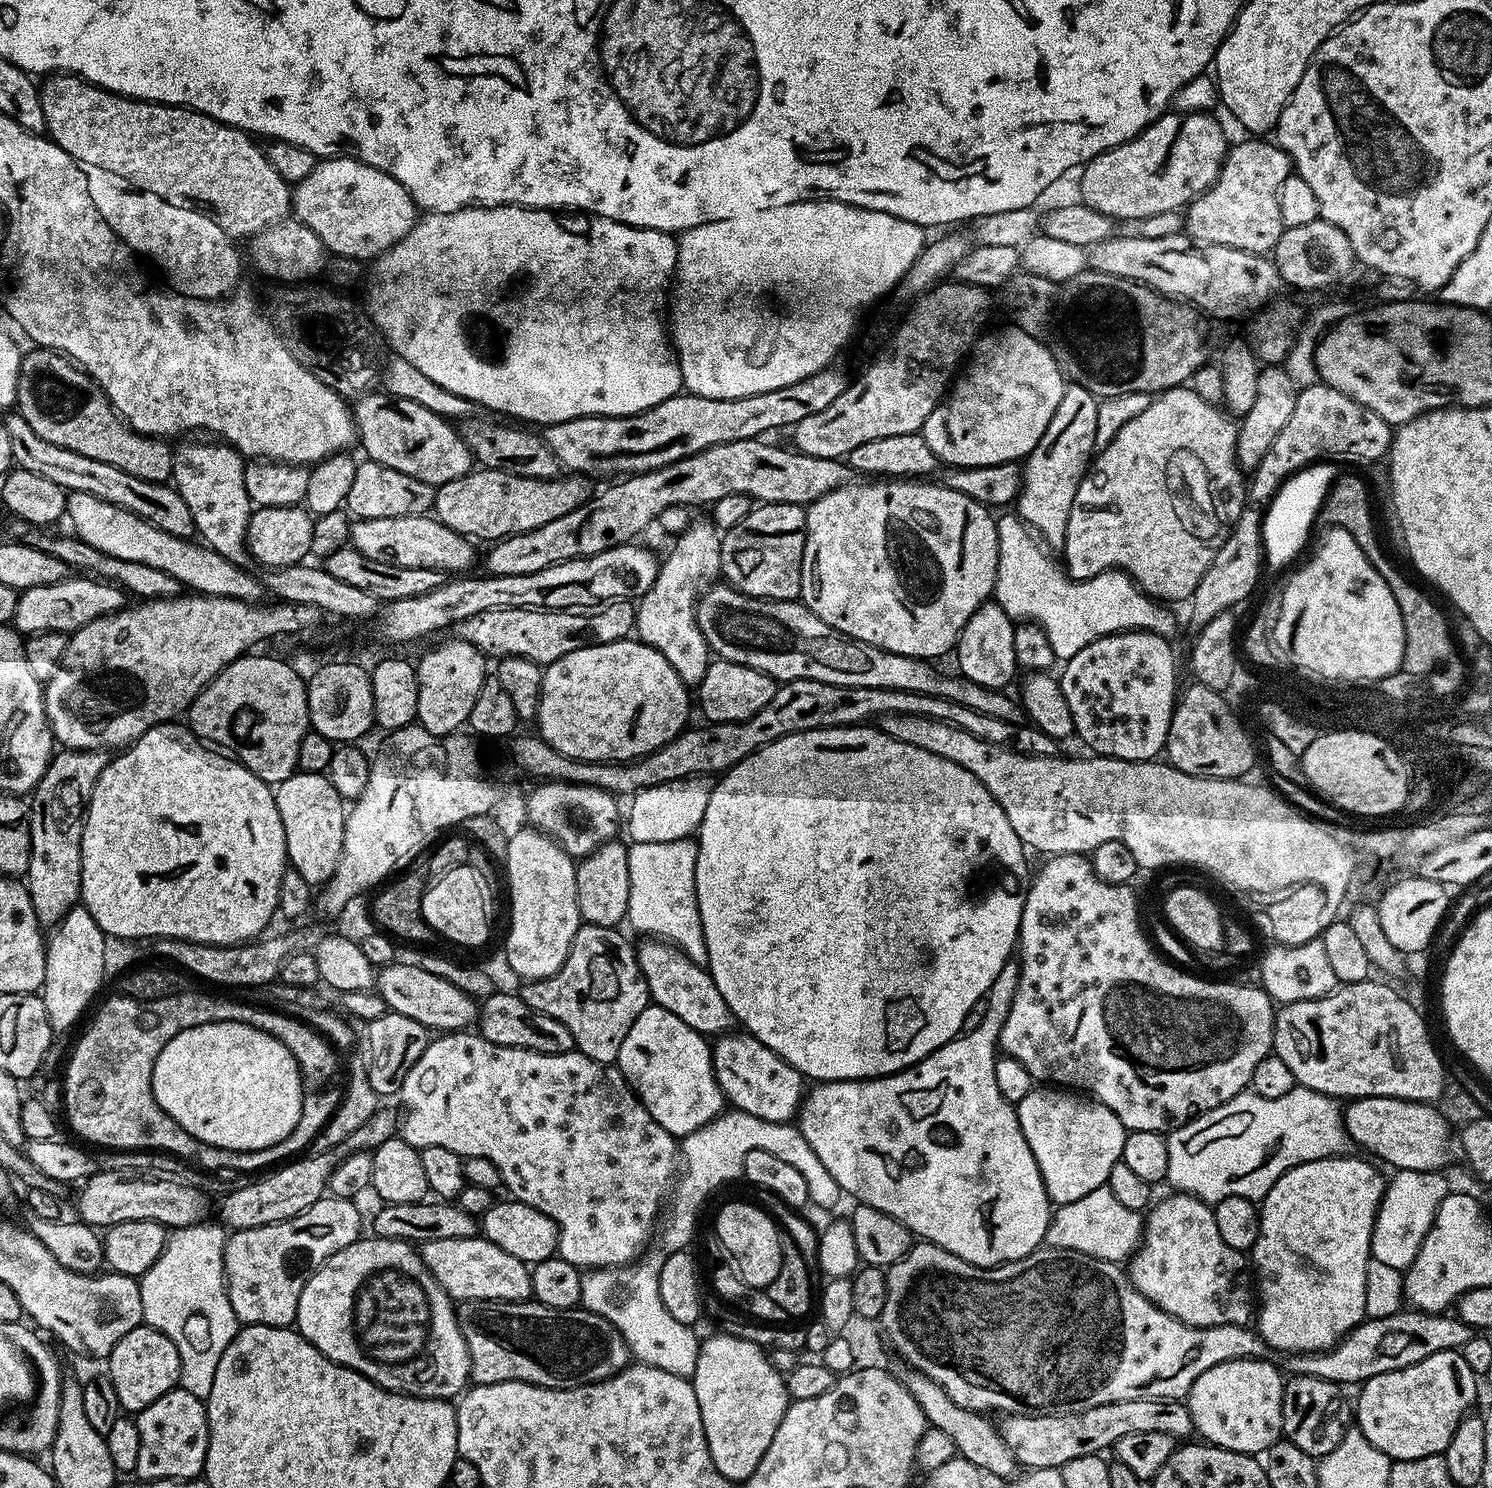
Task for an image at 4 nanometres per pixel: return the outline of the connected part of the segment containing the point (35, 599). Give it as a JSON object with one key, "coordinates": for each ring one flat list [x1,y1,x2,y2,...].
{"coordinates":[[65,578,47,584,23,589,16,598,14,627,21,634,33,632,62,632,71,634,76,629,86,626,100,616,118,612,126,604,126,593,123,588,95,578]]}

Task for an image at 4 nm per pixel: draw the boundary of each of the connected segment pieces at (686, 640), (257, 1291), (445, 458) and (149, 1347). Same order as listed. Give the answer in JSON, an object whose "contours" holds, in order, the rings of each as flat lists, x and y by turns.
{"contours":[[[693,519,688,527,675,537,676,545,673,546,672,553,660,560,660,569,654,578,654,584,650,586,650,590,646,590,644,595,639,597,638,603,635,605,636,626,634,632,640,643,648,644,663,654,666,662,670,662,670,666,674,666,678,678,682,678,682,682,689,686,700,685,710,663,710,649,696,621,696,605,698,603,696,587,699,586,704,572,716,574,720,570,722,536,715,524,707,519,704,520]],[[325,1195,314,1206,302,1210,294,1218,286,1218,282,1222,274,1222,266,1226,235,1229,224,1242,224,1283,228,1285,230,1306,234,1310,237,1321,241,1325,257,1324,258,1326,274,1326,287,1328,295,1325,298,1314,298,1298,302,1298,302,1290,306,1282,330,1257,338,1254,338,1250,346,1250,355,1240,361,1239,360,1212,351,1199]],[[380,390,369,391,357,400,360,401,354,404,356,435,367,459,390,466,390,470,402,470,402,474,410,474,433,486,473,471,472,452,459,431,444,417,426,410,426,406,418,406,418,402,400,400]],[[141,1326,130,1330,106,1357,108,1369,106,1375,114,1386,114,1394,118,1394,118,1402,125,1413,135,1414,150,1402,162,1398,171,1388,180,1383,180,1359,178,1350,166,1334,158,1330]]]}

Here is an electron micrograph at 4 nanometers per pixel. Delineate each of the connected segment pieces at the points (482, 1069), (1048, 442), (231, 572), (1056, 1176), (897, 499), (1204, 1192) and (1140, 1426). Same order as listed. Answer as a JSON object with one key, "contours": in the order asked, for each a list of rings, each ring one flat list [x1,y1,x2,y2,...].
{"contours":[[[472,1030,440,1034,429,1039,426,1050,422,1050,422,1058,418,1058,418,1062,414,1062,414,1066,406,1074,398,1093,399,1100,404,1107,404,1116,402,1112,402,1123,399,1125,398,1132,407,1144,417,1150,442,1146,446,1150,454,1150,454,1154,462,1158,469,1156,490,1158,490,1162,498,1166,503,1187,505,1189,508,1187,507,1195,511,1199,521,1200,524,1204,534,1206,534,1210,542,1210,542,1214,546,1214,556,1223,560,1235,558,1255,581,1270,619,1268,633,1263,649,1247,654,1229,658,1224,658,1217,678,1180,677,1137,671,1136,669,1132,662,1130,662,1126,658,1126,658,1122,654,1122,646,1106,638,1099,632,1087,624,1079,624,1075,620,1073,619,1067,594,1062,594,1058,586,1058,586,1054,575,1050,562,1054,542,1054,525,1048,498,1046]],[[1069,383,1038,446,1034,446,1032,453,1022,461,1020,495,1014,501,1014,508,1020,519,1049,549,1064,547,1074,494,1078,494,1078,486,1097,451,1099,430,1100,405,1097,397,1083,383]],[[70,492,65,497,64,504,65,517,69,519,73,528,73,533,80,540,94,546,95,549,102,550,103,553,110,554,111,557,121,558,122,561,139,561,142,565,153,566,158,570,166,570,171,577,178,578,180,584,189,591,199,595,238,598,249,602,260,602,266,596,266,589,259,579,252,577,246,572,246,568,239,564,234,564,210,547,194,543,197,541,185,539,172,535,166,531,158,529,140,516,136,516,124,508,118,508,111,503,102,501,92,494,82,494,81,492]],[[1059,1086,1033,1087,1032,1092,1015,1105,1015,1109,1022,1134,1026,1134,1026,1142,1030,1142,1046,1194,1053,1205,1077,1202,1090,1191,1107,1185,1110,1170,1121,1163,1126,1135,1125,1126,1114,1110,1087,1094]],[[876,478,871,482,853,482,818,498,807,505,804,517,804,553,802,554,802,582,799,599,811,612,818,614,826,626,838,630,851,640,861,640,884,652,903,656,936,658,953,651,961,630,970,622,970,614,978,610,993,595,996,587,996,567,998,566,997,517,985,505,958,490,950,490,943,483,917,482,912,478]],[[1299,1086,1290,1090,1290,1094,1282,1094,1282,1098,1262,1098,1251,1090,1239,1092,1230,1102,1209,1112,1201,1112,1188,1123,1171,1129,1167,1137,1170,1150,1167,1183,1173,1184,1176,1192,1196,1196,1213,1206,1222,1198,1235,1196,1263,1201,1270,1186,1274,1186,1274,1182,1278,1182,1286,1170,1302,1162,1314,1162,1327,1156,1347,1153,1350,1148,1341,1101]],[[1134,1398,1126,1402,1106,1402,1106,1406,1094,1406,1074,1414,1005,1415,1001,1420,1004,1421,998,1424,1000,1437,1006,1446,1010,1446,1017,1465,1028,1470,1060,1468,1066,1462,1074,1462,1074,1458,1103,1453,1103,1448,1111,1449,1122,1438,1126,1438,1126,1434,1162,1432,1177,1438,1188,1438,1194,1432,1192,1415,1183,1399]]]}

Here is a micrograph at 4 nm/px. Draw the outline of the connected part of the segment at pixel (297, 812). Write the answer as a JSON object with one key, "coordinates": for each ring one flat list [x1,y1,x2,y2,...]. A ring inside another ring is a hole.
{"coordinates":[[295,771,290,778,275,785,276,805,286,830,288,864,313,886,327,884,340,861,344,849,344,817,346,802,334,790,330,778,322,772]]}

